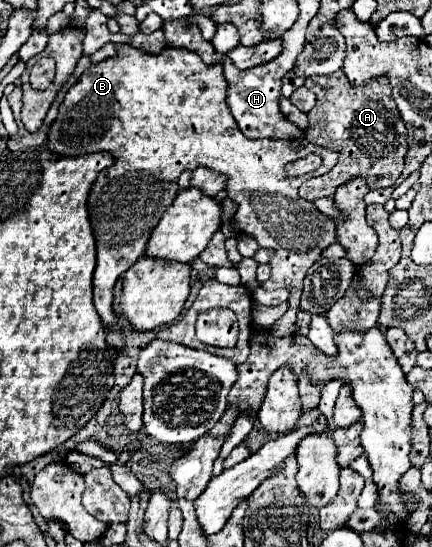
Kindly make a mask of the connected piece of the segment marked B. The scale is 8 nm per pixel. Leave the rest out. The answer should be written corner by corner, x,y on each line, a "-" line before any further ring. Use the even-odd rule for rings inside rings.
130,44
116,46
118,56
108,58
100,64
90,66
80,80
66,92
64,102
60,104
58,118
50,126
46,148
58,156
80,156
90,152
110,152
114,156
114,164
110,168
104,168
96,182
90,188
88,196
88,214
90,224
96,240
96,252
98,262
94,270
94,306
102,318
102,322
108,326
106,342
114,350
124,346
124,340
120,332
116,332
116,320
112,312
112,290
116,280
140,258
144,256
146,242
150,238
150,232
160,222
166,208
174,202
174,196
178,196
178,176
184,170
194,170
198,166
212,168
214,172
220,172
228,178
226,182
226,194
230,200
236,202
238,210
234,214
234,222
242,234
252,236
262,248
274,248
276,256
270,260
272,274
266,282
260,284
260,288
276,290
276,288
290,288
292,296
288,298
290,308
286,314
274,322
272,334
282,338
294,334
294,322
296,322
296,308
300,304
302,294
302,280
306,276
306,270
318,260
320,252
336,242
334,236
334,222
318,212
312,202
298,196
298,188
314,176
322,176
334,168
338,162
338,152
314,146
314,144
298,144
296,140
282,140
282,138
264,138
264,140
250,140
246,138
234,116
230,114
230,108
226,104
226,90
228,82
224,78
224,66
222,64
204,64
202,58
186,48
172,48
166,46
160,54
150,54
140,48
134,48
-
306,154
320,154
322,166
310,174
288,178
284,174
284,164
304,158

